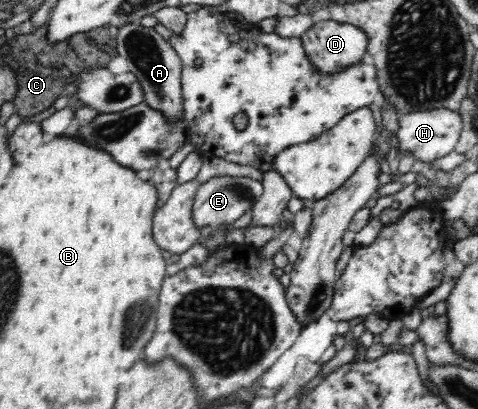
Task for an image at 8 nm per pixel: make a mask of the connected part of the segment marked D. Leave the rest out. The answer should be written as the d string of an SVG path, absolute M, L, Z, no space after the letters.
M334 20L316 21L299 39L303 44L304 54L315 68L324 76L344 72L346 68L361 62L366 52L369 37L352 24L340 24Z

